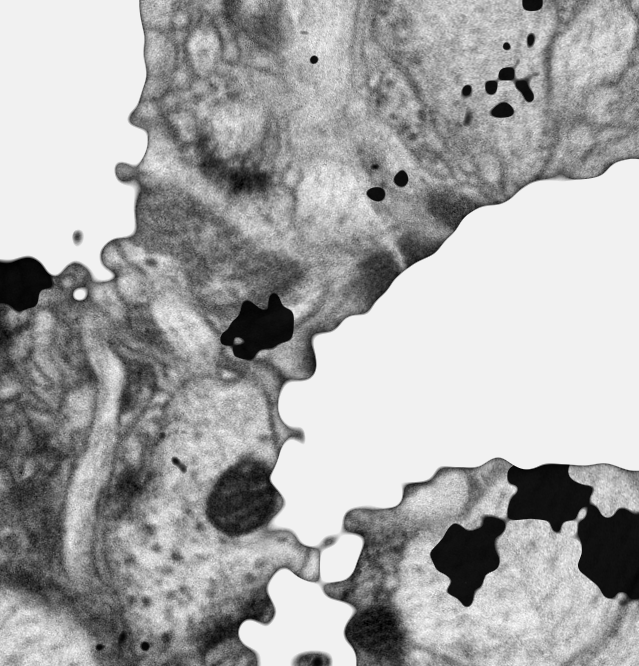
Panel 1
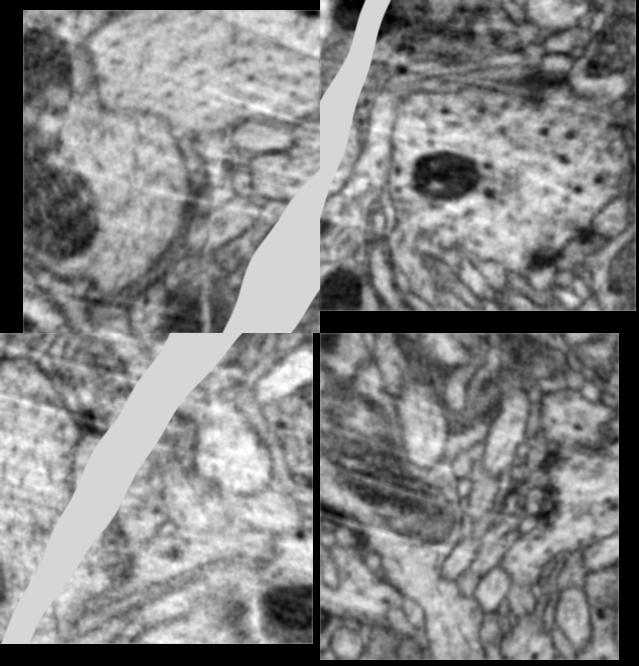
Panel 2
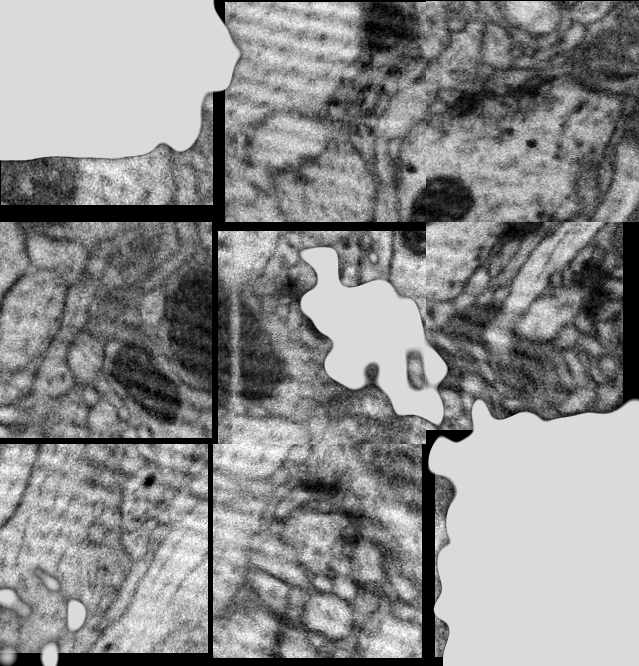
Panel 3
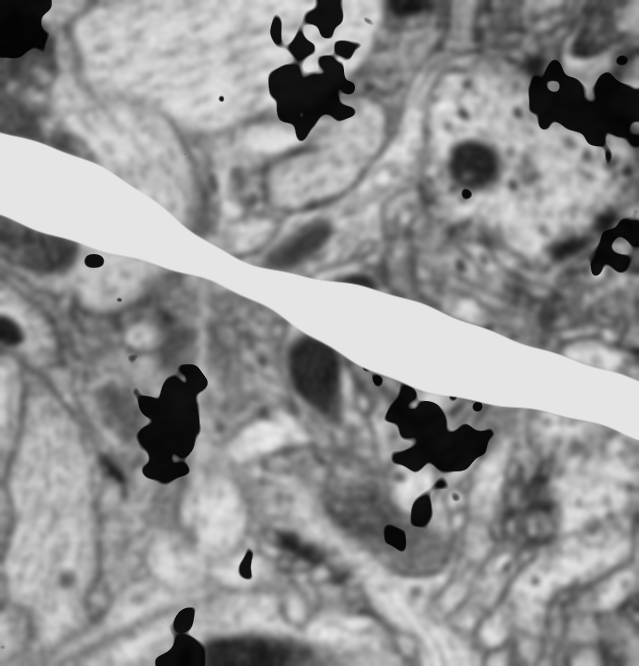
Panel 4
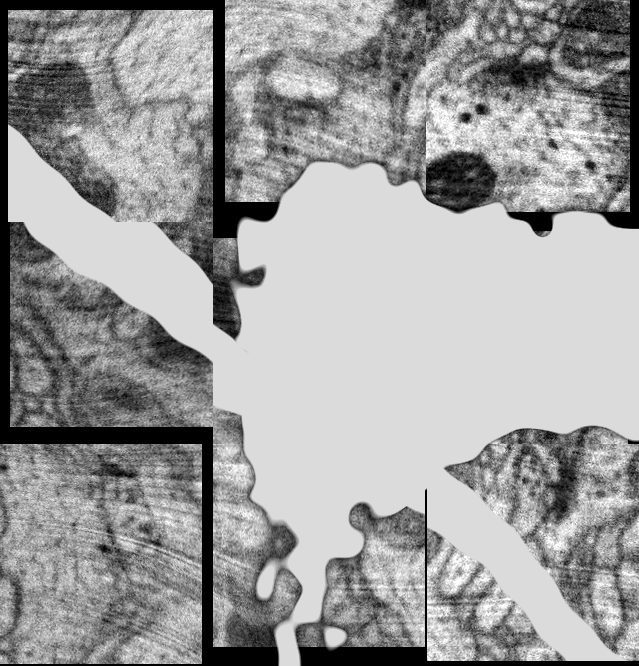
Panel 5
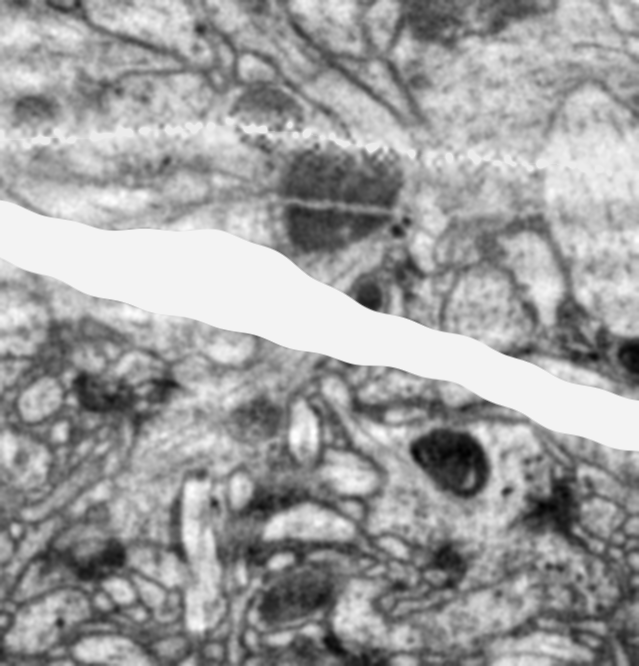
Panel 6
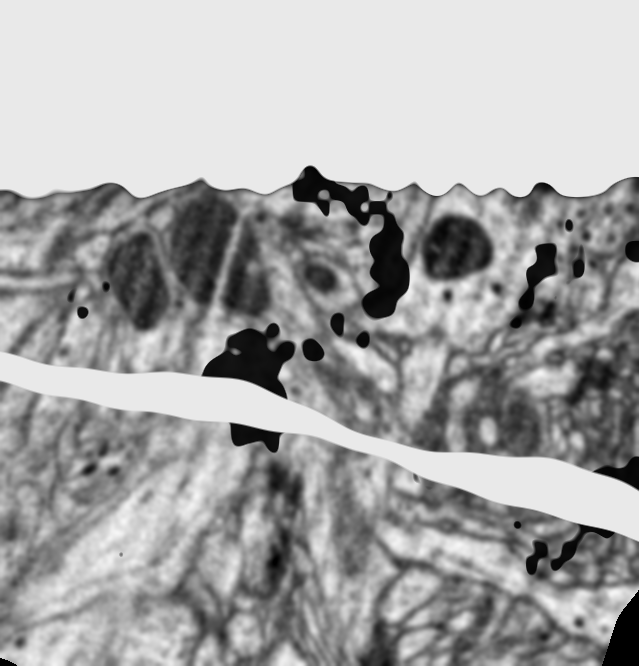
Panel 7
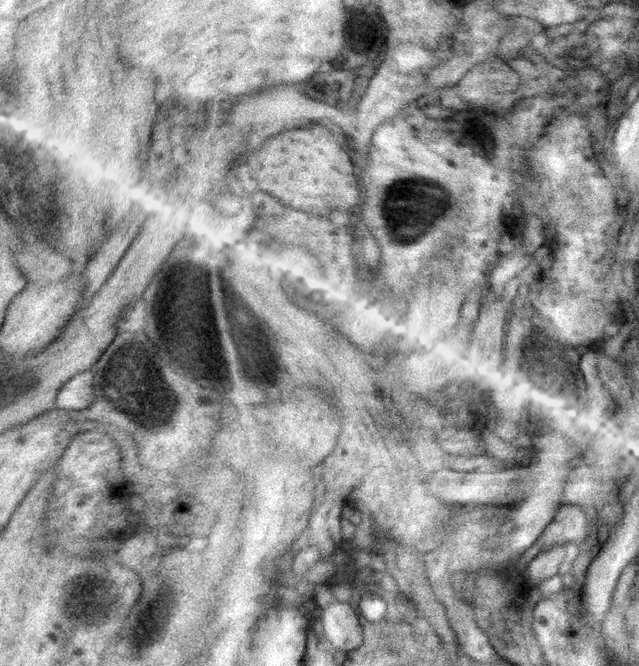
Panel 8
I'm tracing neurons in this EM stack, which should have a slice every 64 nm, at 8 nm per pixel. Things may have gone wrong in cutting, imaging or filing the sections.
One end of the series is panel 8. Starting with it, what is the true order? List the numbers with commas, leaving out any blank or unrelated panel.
8, 6, 7, 3, 1, 5, 2, 4

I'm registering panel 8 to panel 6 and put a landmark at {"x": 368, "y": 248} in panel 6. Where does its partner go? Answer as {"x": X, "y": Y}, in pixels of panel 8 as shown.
{"x": 256, "y": 293}

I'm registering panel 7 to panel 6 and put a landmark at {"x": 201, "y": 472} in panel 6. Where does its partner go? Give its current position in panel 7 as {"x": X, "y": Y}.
{"x": 369, "y": 501}

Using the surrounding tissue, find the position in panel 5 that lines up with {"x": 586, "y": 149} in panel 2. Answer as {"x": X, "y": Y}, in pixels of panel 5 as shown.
{"x": 580, "y": 139}

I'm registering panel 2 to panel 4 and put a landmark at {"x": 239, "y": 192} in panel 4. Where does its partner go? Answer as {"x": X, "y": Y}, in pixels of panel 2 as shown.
{"x": 229, "y": 179}

